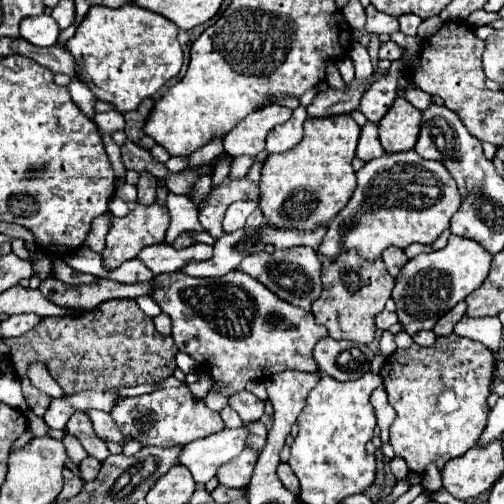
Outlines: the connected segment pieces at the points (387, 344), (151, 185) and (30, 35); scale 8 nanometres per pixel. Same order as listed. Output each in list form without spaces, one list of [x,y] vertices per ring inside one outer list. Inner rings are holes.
[[[384,331],[382,337],[380,337],[380,355],[382,355],[382,357],[388,357],[388,355],[392,355],[394,351],[396,351],[394,337],[392,337],[392,333]]]
[[[142,173],[136,187],[138,187],[138,203],[152,205],[156,201],[156,177]]]
[[[50,15],[30,17],[22,21],[20,35],[22,39],[26,39],[28,43],[34,43],[36,47],[52,47],[58,41],[60,27]]]

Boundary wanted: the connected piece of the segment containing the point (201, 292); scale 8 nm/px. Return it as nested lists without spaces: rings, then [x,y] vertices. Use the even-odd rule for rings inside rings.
[[[236,269],[216,279],[196,279],[186,273],[166,273],[154,277],[154,281],[158,283],[154,289],[154,299],[162,307],[162,313],[172,319],[172,339],[176,347],[188,353],[214,379],[224,383],[226,387],[218,389],[224,395],[234,395],[248,381],[260,381],[288,369],[318,373],[312,349],[316,341],[328,335],[328,329],[318,325],[312,313],[278,299],[270,289],[250,275]]]

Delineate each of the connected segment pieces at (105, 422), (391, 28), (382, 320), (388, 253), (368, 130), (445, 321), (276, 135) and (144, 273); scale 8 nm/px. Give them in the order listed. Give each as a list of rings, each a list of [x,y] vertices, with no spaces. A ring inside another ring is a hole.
[[[92,409],[92,411],[86,411],[86,413],[88,413],[90,421],[92,421],[92,427],[94,427],[96,435],[98,435],[104,443],[114,441],[114,443],[122,445],[122,443],[128,441],[128,437],[120,431],[118,425],[114,425],[116,421],[114,421],[108,413],[104,413],[104,411],[94,411],[94,409]]]
[[[366,7],[366,25],[362,29],[352,31],[352,42],[368,33],[388,34],[391,35],[394,31],[398,31],[398,21],[386,13],[376,11],[374,7]]]
[[[382,311],[382,313],[378,313],[376,315],[376,327],[378,329],[388,329],[390,325],[394,325],[394,323],[398,323],[398,317],[396,317],[396,313],[390,313],[390,311]]]
[[[388,247],[384,253],[382,253],[382,259],[384,259],[384,263],[386,263],[386,269],[388,269],[388,273],[390,275],[398,275],[398,271],[400,271],[400,267],[408,261],[406,259],[406,255],[404,255],[404,251],[402,249],[398,249],[398,247]]]
[[[366,123],[362,127],[356,157],[362,159],[362,161],[372,161],[380,155],[384,155],[384,147],[380,145],[380,139],[378,139],[378,127],[374,123]]]
[[[460,301],[452,311],[448,311],[444,317],[438,319],[436,327],[434,327],[434,333],[440,337],[440,335],[450,335],[454,331],[454,325],[464,317],[466,313],[466,303]]]
[[[304,105],[294,109],[290,121],[286,121],[284,125],[274,127],[268,133],[266,153],[284,153],[284,151],[292,149],[294,145],[298,145],[300,139],[302,139],[302,123],[306,121],[306,117],[308,117],[308,113],[306,113]]]
[[[130,259],[122,267],[118,267],[118,271],[106,273],[106,279],[108,277],[114,279],[114,281],[120,281],[120,283],[136,283],[136,281],[152,279],[154,273],[146,265],[142,265],[140,259]]]

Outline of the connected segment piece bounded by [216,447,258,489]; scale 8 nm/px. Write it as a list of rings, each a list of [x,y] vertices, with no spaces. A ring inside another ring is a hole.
[[[246,447],[240,455],[236,455],[232,461],[224,463],[216,477],[220,479],[220,483],[224,487],[246,487],[250,483],[250,475],[254,471],[254,465],[256,465],[256,459],[258,459],[258,453],[250,447]]]

